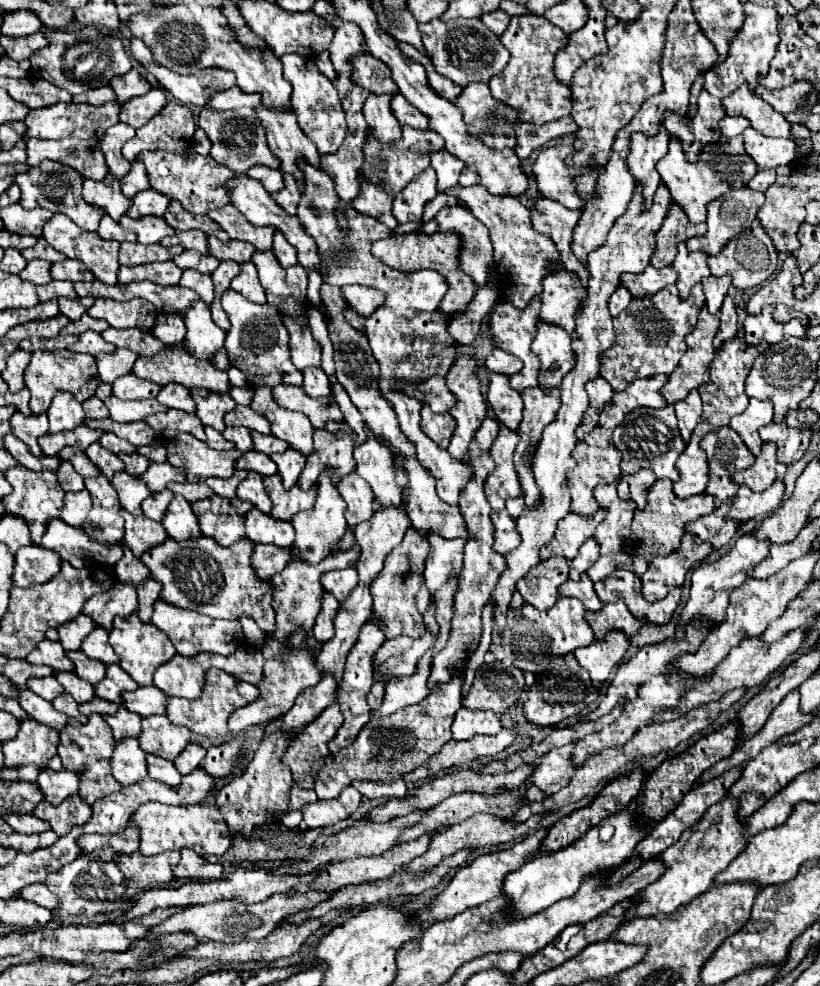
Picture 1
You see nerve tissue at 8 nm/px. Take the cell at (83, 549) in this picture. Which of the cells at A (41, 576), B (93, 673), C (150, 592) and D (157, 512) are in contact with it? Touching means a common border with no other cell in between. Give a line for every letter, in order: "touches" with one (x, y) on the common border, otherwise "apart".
A: touches (51, 550)
B: apart
C: apart
D: apart

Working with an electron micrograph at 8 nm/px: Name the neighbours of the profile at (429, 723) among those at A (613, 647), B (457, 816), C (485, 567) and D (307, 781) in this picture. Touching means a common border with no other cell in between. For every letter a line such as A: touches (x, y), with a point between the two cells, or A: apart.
A: apart
B: apart
C: touches (451, 676)
D: touches (319, 770)

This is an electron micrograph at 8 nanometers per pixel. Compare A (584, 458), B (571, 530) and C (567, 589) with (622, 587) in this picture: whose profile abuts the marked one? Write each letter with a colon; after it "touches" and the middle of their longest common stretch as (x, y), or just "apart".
A: apart
B: apart
C: touches (597, 594)

